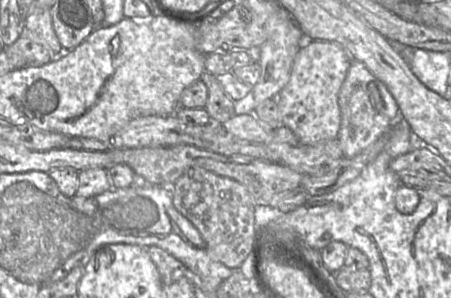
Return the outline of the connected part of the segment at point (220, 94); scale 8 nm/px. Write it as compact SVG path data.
M205 71L200 78L208 89L205 110L211 121L224 123L236 115L235 102L226 94L217 77Z

